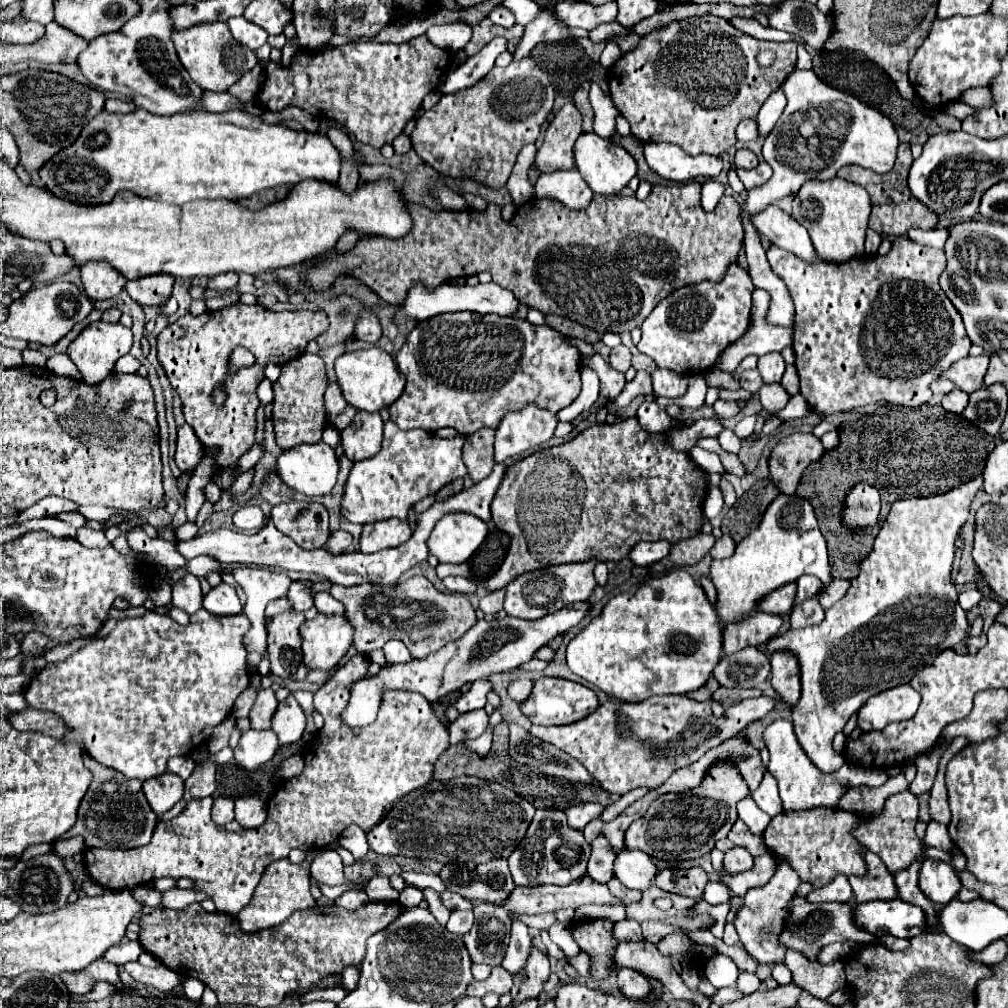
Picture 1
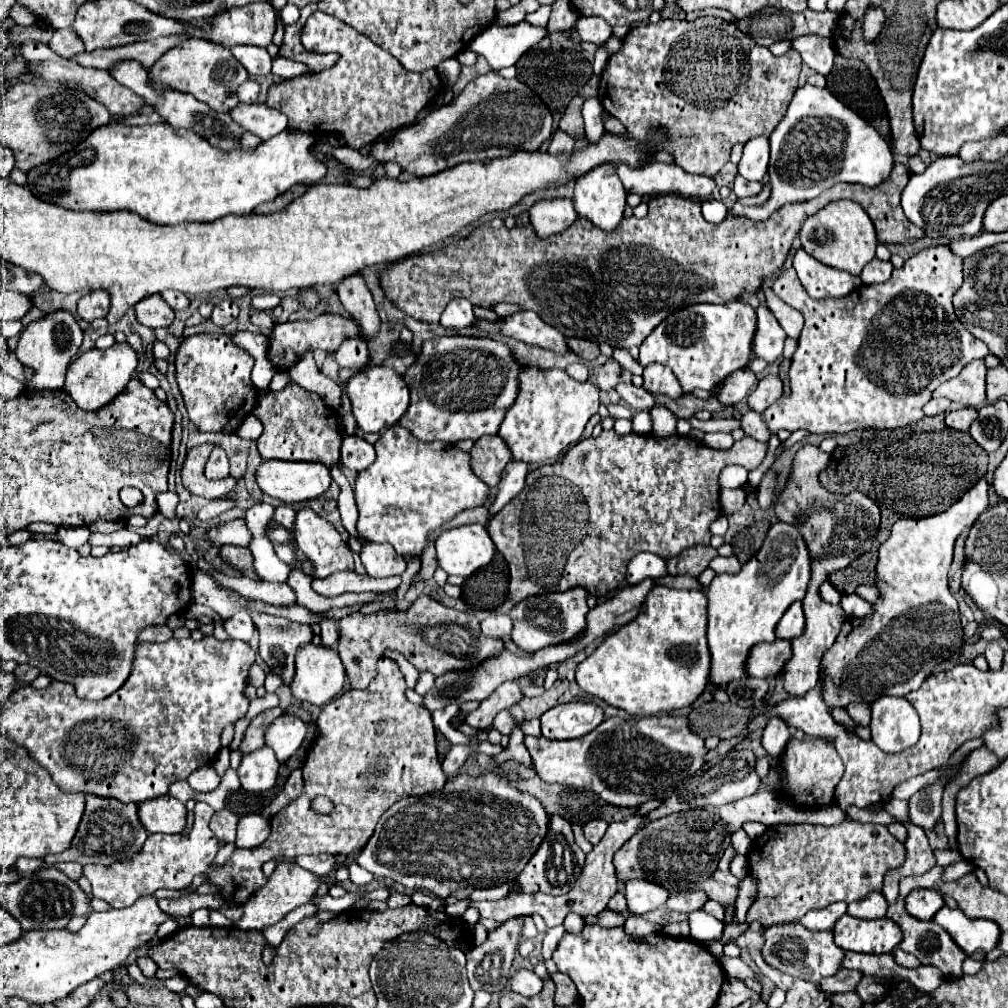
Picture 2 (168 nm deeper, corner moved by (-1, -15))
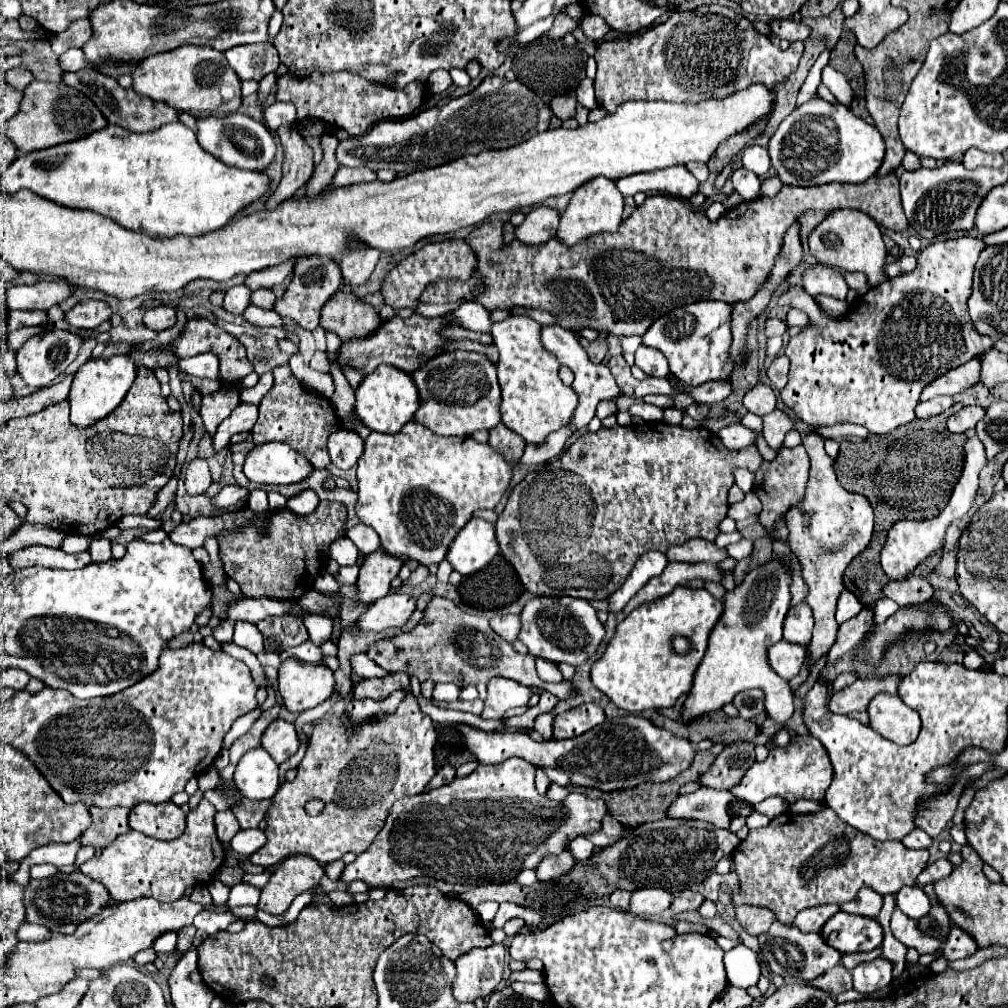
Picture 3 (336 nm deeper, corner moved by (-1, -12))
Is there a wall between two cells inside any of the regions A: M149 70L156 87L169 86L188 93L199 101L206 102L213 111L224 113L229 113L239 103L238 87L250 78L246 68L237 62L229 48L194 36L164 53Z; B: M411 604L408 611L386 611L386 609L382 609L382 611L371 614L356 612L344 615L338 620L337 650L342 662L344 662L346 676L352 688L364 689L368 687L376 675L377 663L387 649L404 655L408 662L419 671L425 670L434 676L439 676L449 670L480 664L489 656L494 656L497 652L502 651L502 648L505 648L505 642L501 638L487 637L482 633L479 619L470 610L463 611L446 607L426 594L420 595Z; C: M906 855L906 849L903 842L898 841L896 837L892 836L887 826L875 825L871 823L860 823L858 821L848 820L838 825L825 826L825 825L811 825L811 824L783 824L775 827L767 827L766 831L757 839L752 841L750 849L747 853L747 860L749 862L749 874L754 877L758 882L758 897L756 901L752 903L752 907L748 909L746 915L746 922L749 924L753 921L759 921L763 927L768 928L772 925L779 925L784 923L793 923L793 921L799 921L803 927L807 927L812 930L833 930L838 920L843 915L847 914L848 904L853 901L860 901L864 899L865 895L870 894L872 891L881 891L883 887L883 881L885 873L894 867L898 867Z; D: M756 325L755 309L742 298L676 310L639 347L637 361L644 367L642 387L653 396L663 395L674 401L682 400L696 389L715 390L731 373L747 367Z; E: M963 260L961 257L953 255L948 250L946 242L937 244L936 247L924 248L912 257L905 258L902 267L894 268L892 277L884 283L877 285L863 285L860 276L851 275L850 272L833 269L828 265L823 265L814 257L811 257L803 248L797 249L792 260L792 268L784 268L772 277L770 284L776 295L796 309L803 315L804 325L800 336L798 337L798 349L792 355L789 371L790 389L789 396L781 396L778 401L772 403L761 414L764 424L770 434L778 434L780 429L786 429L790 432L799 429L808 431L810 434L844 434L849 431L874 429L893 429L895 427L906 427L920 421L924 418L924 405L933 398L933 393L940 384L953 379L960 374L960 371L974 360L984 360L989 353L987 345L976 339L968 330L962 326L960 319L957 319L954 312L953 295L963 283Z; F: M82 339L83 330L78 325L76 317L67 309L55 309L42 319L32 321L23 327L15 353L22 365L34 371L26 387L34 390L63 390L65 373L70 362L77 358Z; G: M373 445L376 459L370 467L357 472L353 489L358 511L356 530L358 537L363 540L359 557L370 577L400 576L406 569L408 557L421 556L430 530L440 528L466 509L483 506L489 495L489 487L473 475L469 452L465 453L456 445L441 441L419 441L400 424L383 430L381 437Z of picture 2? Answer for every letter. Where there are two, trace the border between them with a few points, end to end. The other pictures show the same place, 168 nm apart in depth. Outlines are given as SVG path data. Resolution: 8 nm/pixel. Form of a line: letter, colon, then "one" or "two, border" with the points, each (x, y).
A: one
B: one
C: two, border (849, 903), (839, 900), (819, 908), (811, 908), (798, 920)
D: two, border (644, 368), (657, 362), (664, 364), (675, 376), (685, 393)
E: two, border (792, 267), (803, 288), (814, 298), (844, 296), (862, 284)
F: one
G: two, border (363, 541), (387, 542), (399, 554), (407, 557)

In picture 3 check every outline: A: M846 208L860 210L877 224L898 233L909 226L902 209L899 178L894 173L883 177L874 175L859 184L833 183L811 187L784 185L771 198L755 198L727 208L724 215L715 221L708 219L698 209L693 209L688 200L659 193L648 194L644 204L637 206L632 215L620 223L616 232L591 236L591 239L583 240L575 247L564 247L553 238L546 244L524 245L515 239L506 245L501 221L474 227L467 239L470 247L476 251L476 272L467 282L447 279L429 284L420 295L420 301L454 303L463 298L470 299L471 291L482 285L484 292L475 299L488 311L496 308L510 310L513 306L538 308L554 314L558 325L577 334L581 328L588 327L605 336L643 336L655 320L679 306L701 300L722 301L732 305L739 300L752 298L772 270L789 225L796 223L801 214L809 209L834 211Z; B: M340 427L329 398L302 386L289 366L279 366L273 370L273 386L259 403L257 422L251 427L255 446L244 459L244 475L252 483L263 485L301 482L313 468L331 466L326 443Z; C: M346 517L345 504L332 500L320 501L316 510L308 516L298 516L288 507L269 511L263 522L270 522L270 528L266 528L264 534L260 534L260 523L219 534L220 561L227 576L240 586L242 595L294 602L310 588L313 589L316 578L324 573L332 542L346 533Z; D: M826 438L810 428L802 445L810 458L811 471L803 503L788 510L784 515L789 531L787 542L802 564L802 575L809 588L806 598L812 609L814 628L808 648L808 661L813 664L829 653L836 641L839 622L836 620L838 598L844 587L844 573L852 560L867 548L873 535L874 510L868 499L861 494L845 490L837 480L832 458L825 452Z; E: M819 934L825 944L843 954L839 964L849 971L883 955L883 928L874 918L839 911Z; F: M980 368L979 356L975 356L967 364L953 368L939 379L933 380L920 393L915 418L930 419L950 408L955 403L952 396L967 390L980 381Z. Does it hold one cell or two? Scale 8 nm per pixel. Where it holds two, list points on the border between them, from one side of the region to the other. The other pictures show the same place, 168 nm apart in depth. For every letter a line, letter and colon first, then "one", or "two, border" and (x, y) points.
A: one
B: two, border (255, 445), (266, 441), (284, 441), (298, 451), (313, 467)
C: one
D: one
E: two, border (880, 947), (875, 947), (870, 951), (855, 951), (843, 955)
F: two, border (951, 397), (943, 394), (920, 401)

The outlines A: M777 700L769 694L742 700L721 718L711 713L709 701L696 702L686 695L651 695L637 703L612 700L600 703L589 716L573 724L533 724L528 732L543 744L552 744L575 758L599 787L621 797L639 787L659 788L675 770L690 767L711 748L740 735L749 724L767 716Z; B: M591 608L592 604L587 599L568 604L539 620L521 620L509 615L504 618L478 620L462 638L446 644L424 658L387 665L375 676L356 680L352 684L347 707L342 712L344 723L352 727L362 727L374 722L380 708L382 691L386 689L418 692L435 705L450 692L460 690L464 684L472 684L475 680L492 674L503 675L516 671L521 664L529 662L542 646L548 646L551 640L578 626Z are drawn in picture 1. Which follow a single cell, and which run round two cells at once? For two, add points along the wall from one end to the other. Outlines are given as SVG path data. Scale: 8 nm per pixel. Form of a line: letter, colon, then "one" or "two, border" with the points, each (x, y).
A: one
B: one

